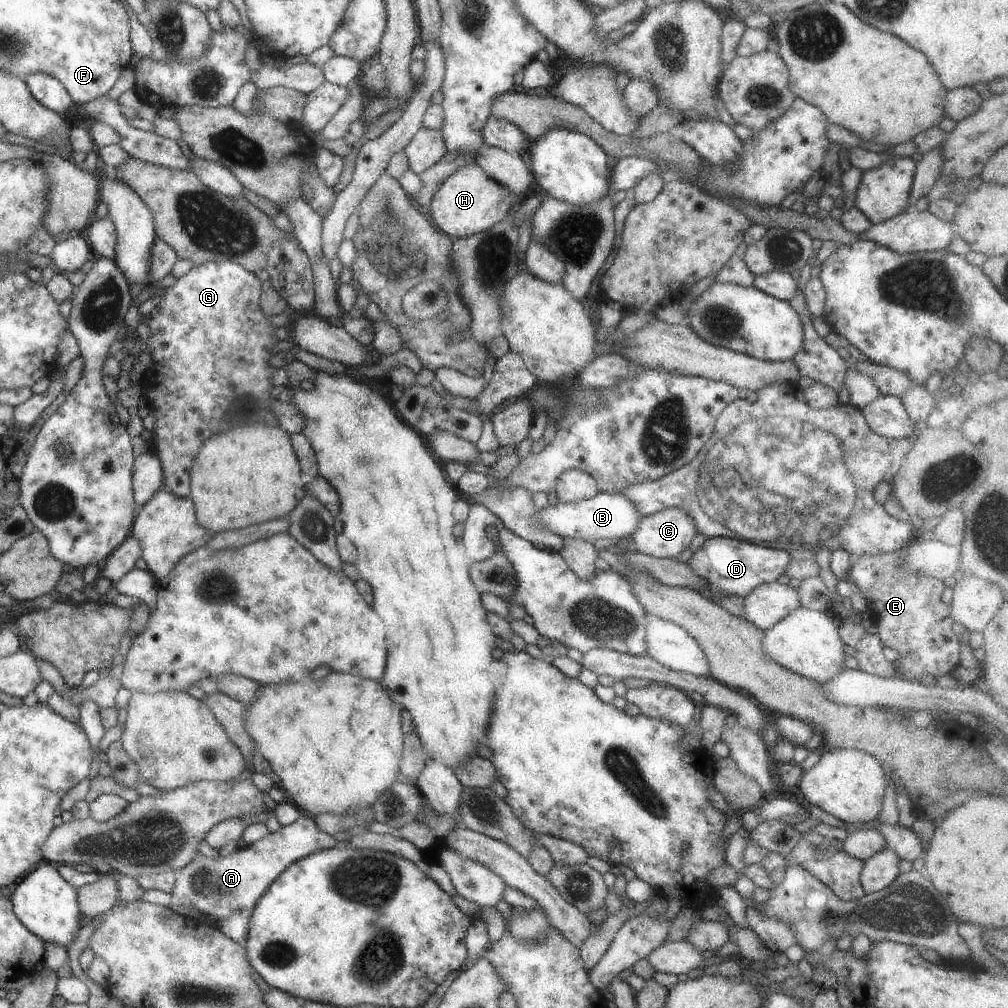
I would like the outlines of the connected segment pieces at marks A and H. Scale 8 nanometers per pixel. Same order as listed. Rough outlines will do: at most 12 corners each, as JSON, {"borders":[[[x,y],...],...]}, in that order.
{"borders":[[[311,815],[225,857],[196,855],[169,905],[249,918],[287,866],[334,848]],[[469,162],[424,213],[453,240],[488,230],[517,204]]]}

